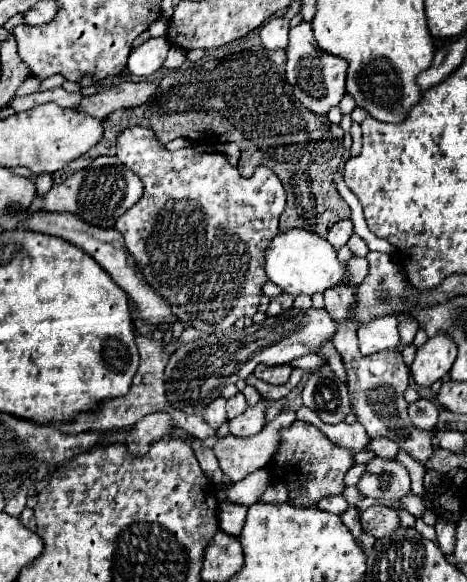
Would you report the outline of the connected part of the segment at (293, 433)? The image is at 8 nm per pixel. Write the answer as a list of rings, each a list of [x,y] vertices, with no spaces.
[[[294,421],[290,427],[282,429],[278,451],[270,461],[270,471],[274,473],[275,480],[282,480],[288,487],[290,499],[294,507],[316,507],[322,497],[340,495],[346,489],[344,475],[354,465],[354,453],[350,449],[342,449],[324,433],[320,433],[310,423]]]

